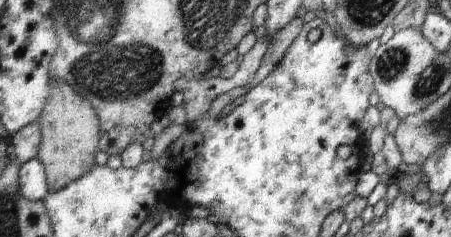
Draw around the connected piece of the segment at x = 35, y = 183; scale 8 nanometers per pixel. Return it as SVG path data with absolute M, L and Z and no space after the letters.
M37 157L30 159L20 167L18 180L21 195L31 201L44 200L50 193L44 165Z

